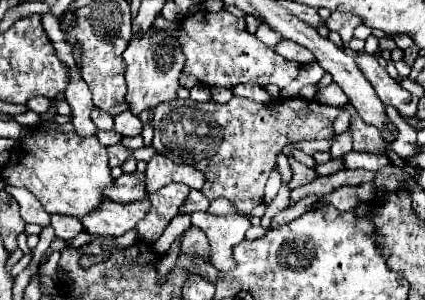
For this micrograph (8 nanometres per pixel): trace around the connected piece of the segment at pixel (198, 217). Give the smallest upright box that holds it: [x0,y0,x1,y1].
[191,211,251,271]

